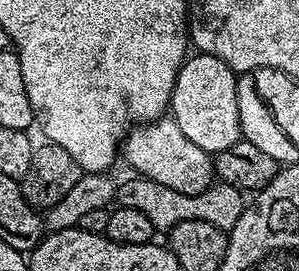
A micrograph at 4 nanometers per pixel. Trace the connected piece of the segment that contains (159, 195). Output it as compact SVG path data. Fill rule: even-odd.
M145 177L130 178L134 179L126 179L117 184L117 206L144 213L144 217L148 217L148 221L152 221L152 225L162 233L169 232L180 221L208 221L217 227L229 229L236 225L236 221L240 221L248 206L248 199L243 191L221 181L215 182L207 191L185 195Z

